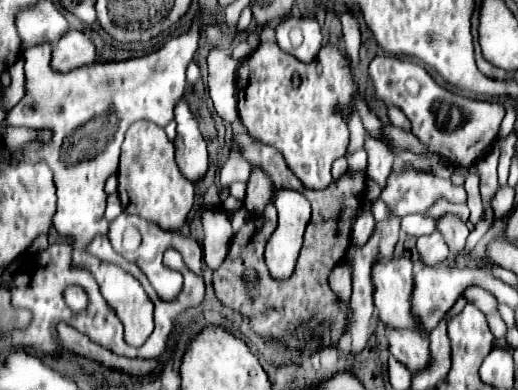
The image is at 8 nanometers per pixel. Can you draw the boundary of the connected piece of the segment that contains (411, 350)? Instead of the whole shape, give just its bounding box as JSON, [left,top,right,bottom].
[387,329,431,373]

